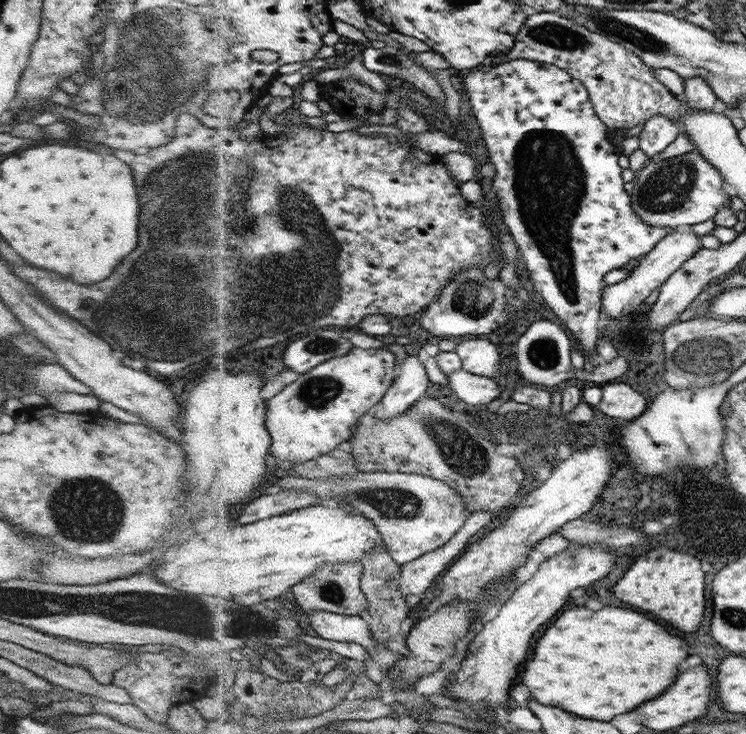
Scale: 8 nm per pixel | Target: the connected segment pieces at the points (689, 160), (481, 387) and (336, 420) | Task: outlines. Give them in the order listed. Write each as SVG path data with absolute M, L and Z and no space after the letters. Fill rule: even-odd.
M690 151L674 158L647 162L633 178L632 206L648 225L660 228L685 229L713 219L718 209L730 206L728 188L722 175L699 151Z
M464 369L447 376L451 388L466 404L486 403L505 388L502 381L495 384L484 377L472 376Z
M354 347L352 354L333 358L323 365L316 366L297 381L288 385L282 392L268 400L269 413L267 425L275 441L272 444L271 457L279 466L290 468L293 464L304 464L322 455L337 450L340 444L350 442L355 437L356 424L362 416L376 409L384 400L396 380L396 354L390 350Z

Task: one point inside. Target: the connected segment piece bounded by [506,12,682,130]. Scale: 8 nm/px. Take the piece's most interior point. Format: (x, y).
(624, 90)

